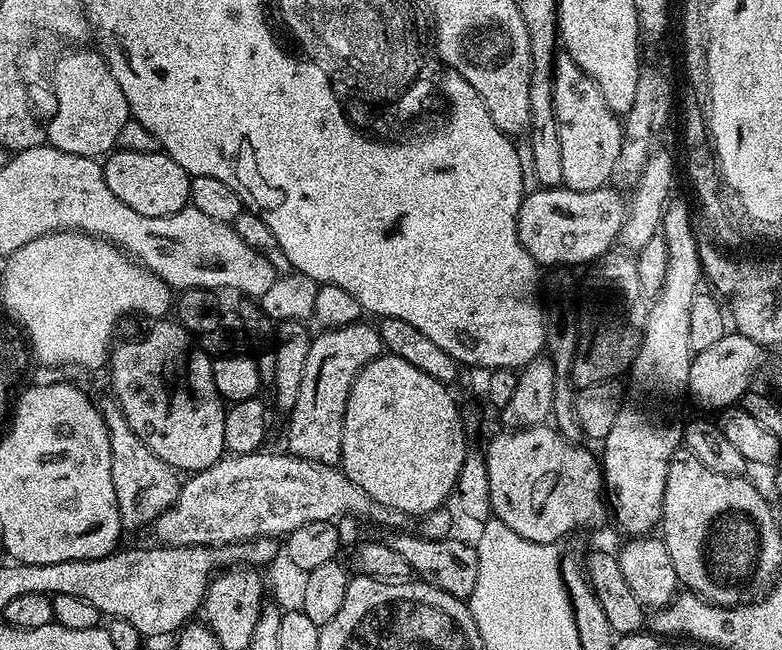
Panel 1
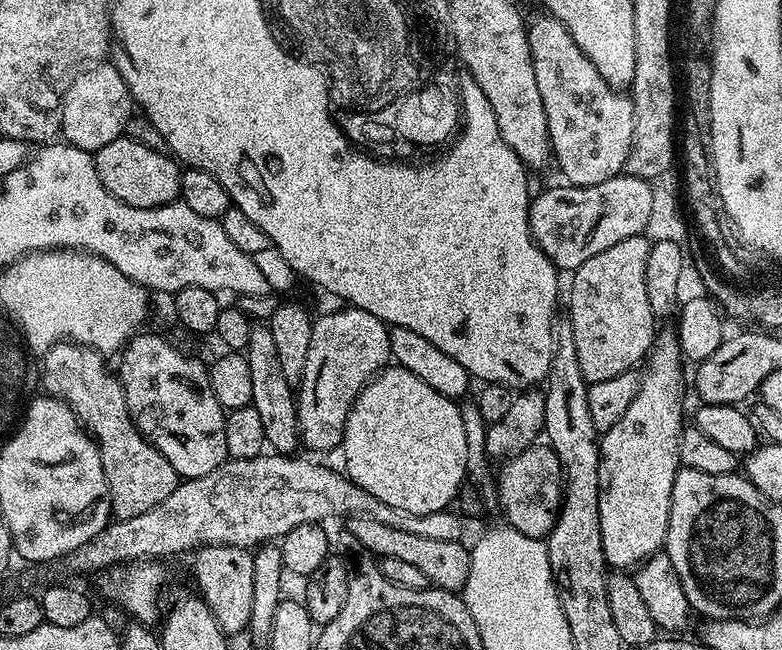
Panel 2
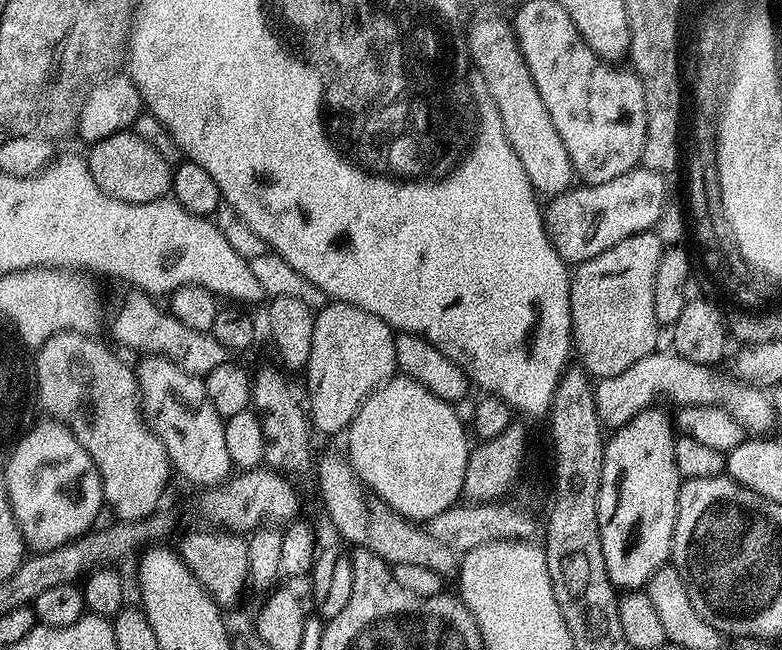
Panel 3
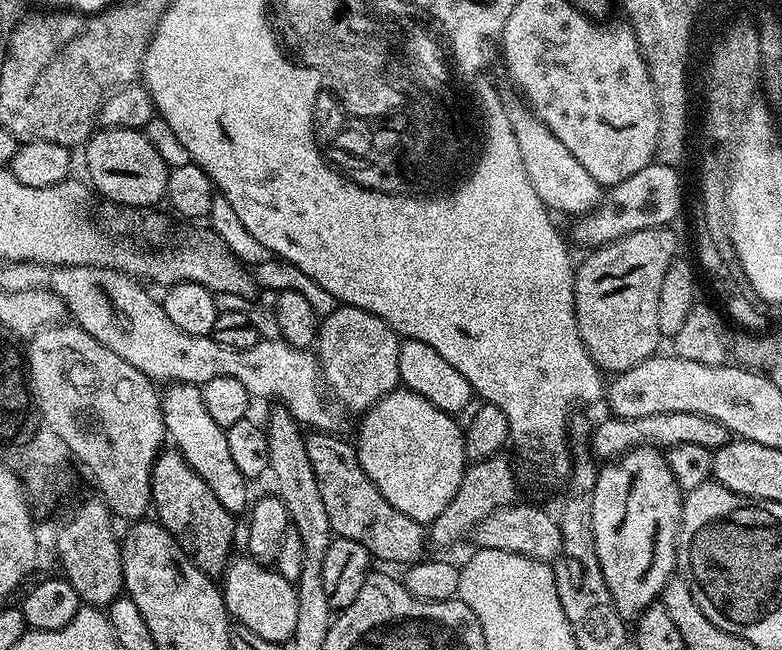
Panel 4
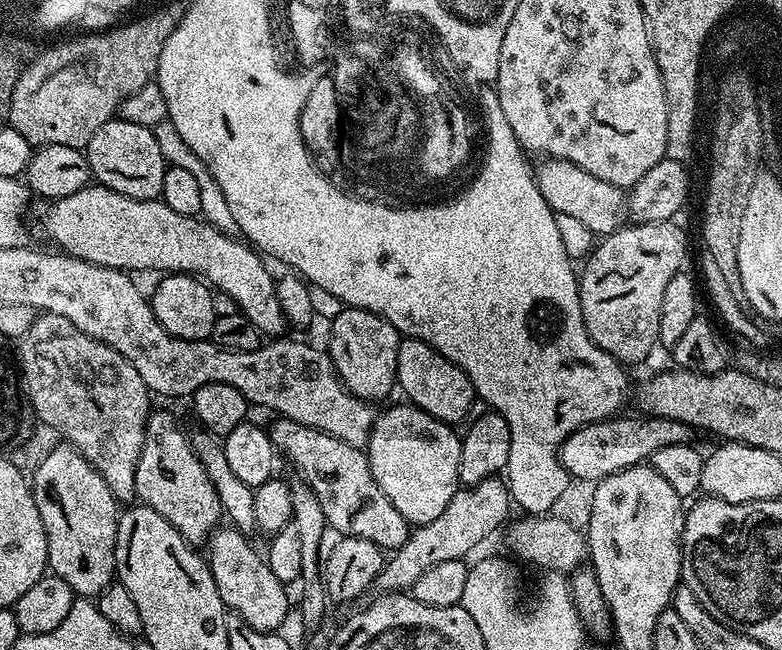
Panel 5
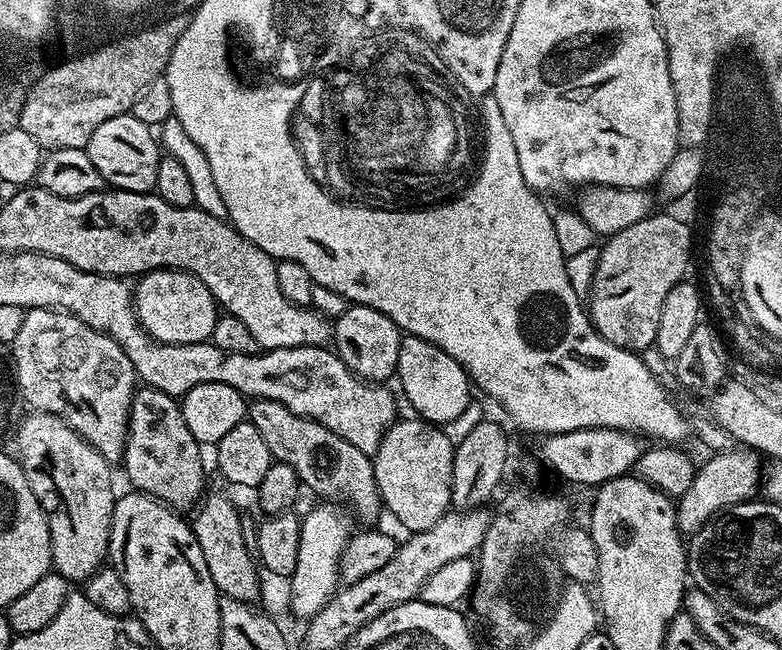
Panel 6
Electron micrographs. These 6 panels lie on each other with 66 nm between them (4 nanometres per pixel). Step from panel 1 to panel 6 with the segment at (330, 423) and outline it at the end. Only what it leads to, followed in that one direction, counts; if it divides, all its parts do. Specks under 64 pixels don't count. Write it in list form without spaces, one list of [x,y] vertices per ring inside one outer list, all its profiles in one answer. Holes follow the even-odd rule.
[[[353,304],[334,320],[334,351],[354,375],[369,382],[388,382],[396,375],[398,348],[402,339],[400,327],[386,314],[365,304]]]

